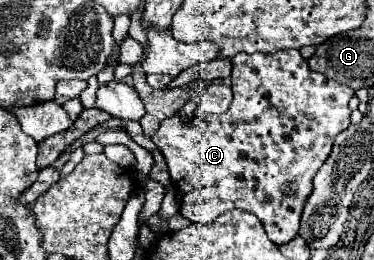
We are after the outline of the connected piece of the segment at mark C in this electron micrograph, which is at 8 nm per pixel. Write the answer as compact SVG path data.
M279 50L275 54L237 54L231 58L231 64L233 64L233 72L231 72L231 88L233 88L233 102L229 106L227 112L223 114L207 114L207 116L194 116L193 120L183 120L173 114L171 118L163 120L159 130L153 134L153 144L163 152L165 160L167 160L167 166L169 166L169 174L171 174L171 180L175 184L175 188L181 192L181 216L185 216L189 222L195 222L195 224L209 224L213 222L219 214L223 214L225 210L231 210L231 208L239 208L239 210L247 210L247 212L253 212L267 236L271 242L275 244L285 244L289 242L293 236L297 236L297 230L299 230L299 218L301 218L301 210L303 210L303 204L305 204L305 198L309 196L309 192L313 190L313 176L317 174L317 170L323 166L323 162L327 160L329 152L331 152L331 146L333 146L333 140L339 132L343 132L347 126L349 126L349 100L355 96L355 90L337 82L337 80L329 80L325 76L321 76L319 72L313 72L307 64L307 60L299 54L299 50Z

